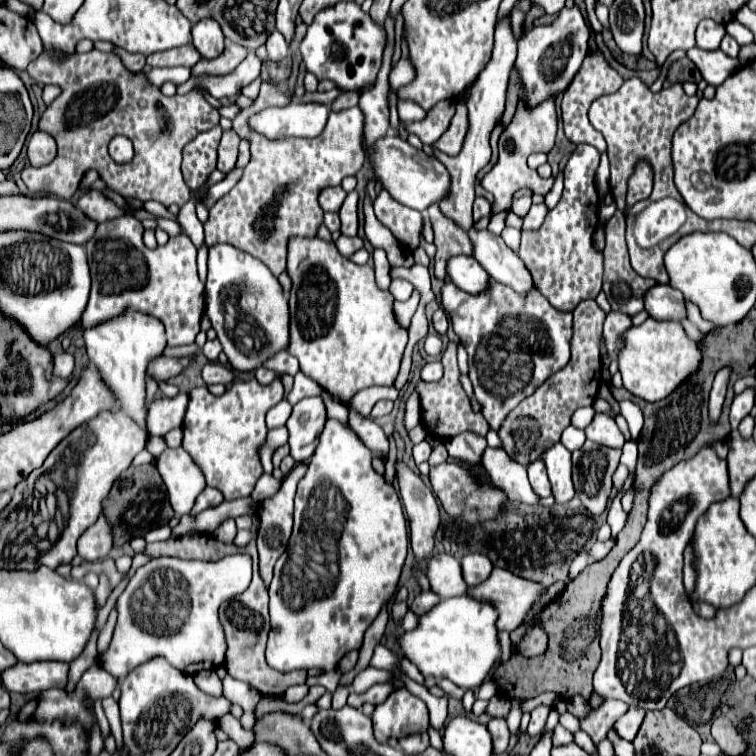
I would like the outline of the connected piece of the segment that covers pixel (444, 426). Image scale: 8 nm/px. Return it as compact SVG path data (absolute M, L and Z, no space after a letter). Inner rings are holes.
M449 343L447 345L447 349L443 351L443 357L441 357L441 363L445 367L445 375L443 375L441 381L437 381L437 383L419 383L417 385L417 393L421 397L421 409L423 409L423 423L425 423L427 431L429 431L429 435L447 439L447 437L453 437L453 435L463 433L467 429L485 435L487 429L489 429L487 427L487 421L483 419L481 413L475 413L471 409L469 397L467 397L467 393L463 391L463 387L459 383L457 345L455 343Z

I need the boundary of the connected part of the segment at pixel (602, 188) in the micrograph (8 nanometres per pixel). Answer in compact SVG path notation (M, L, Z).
M607 155L601 157L601 165L597 169L597 177L599 177L599 193L605 195L607 189L609 189L609 161L607 161Z

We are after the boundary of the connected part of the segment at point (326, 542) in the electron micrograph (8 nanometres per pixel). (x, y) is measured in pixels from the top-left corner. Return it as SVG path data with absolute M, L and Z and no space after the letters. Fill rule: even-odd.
M327 419L325 429L323 429L321 439L319 439L319 445L315 449L315 455L311 457L307 475L299 481L299 487L297 487L297 495L294 499L293 535L289 539L285 553L275 563L275 575L273 575L273 581L269 585L271 631L269 631L269 641L267 641L267 663L277 671L287 673L287 671L295 671L295 669L321 669L323 673L327 673L327 671L337 669L337 663L341 661L341 657L347 651L361 649L363 635L365 635L367 627L377 619L383 605L387 605L397 591L399 575L401 575L401 569L403 569L403 563L405 563L405 557L407 557L407 547L409 547L407 519L405 519L405 513L403 513L403 507L401 507L401 501L399 501L395 487L385 483L385 477L379 475L373 469L371 459L373 459L373 453L361 443L361 439L357 437L357 433L353 429L341 425L337 419Z

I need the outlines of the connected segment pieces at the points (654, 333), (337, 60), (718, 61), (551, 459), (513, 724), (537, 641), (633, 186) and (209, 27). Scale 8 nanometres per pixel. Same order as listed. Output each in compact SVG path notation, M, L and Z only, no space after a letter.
M647 319L639 327L631 327L625 335L625 349L619 353L619 371L623 375L623 387L649 401L661 401L689 381L701 367L703 353L695 341L691 341L681 323Z
M335 3L321 9L301 41L301 57L307 71L315 73L317 79L331 79L347 91L377 79L383 49L385 31L375 27L369 13L363 13L357 3Z
M693 47L687 51L687 57L697 65L703 79L713 87L721 85L739 67L739 61L727 57L721 49L703 51L699 47Z
M557 443L555 447L547 449L547 455L543 455L543 461L549 473L553 497L557 499L557 503L567 503L569 499L573 499L575 489L571 479L571 471L573 471L571 451L567 451L567 447Z
M511 701L513 703L513 709L511 713L507 715L507 723L509 723L509 730L512 734L516 734L519 729L519 724L521 721L521 709L519 709L519 701Z
M537 627L529 631L529 635L523 637L521 641L521 653L525 657L533 657L537 653L543 653L547 649L547 635L543 631L539 631Z
M639 163L635 175L629 179L627 207L633 207L637 201L647 199L651 195L651 185L651 167L647 167L647 163Z
M201 19L199 23L193 25L193 45L195 49L201 53L201 57L217 57L223 49L225 49L225 37L221 33L219 23L215 23L215 19Z

